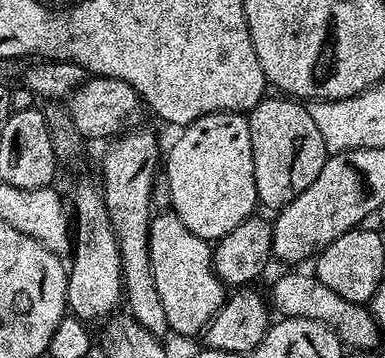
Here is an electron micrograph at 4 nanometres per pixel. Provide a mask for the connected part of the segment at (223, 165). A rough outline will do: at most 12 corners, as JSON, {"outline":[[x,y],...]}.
{"outline":[[213,112],[164,156],[170,208],[216,242],[259,207],[250,121]]}

